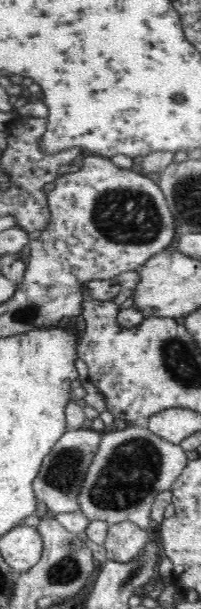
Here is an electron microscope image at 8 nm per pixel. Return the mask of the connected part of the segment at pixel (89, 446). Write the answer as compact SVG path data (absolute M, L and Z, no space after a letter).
M67 429L55 441L50 453L44 457L42 467L40 467L38 475L31 480L31 484L36 498L41 501L52 515L56 513L74 513L74 511L80 510L80 504L76 500L76 493L80 487L78 479L86 473L86 469L94 461L94 453L100 447L102 434L103 431L97 432L92 429Z

